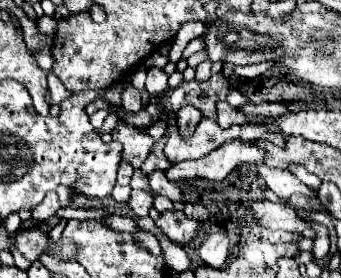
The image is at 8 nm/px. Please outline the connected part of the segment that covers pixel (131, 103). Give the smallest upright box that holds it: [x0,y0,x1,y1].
[123,86,141,112]

